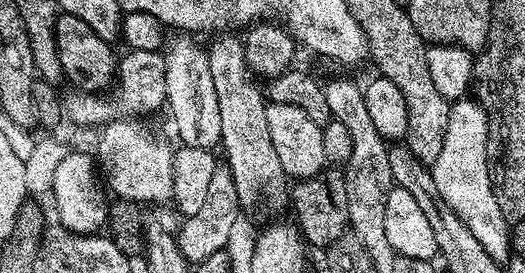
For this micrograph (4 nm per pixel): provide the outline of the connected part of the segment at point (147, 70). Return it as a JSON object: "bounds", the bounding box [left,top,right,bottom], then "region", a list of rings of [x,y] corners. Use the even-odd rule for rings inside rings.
{"bounds":[62,51,166,127],"region":[[[130,51],[118,59],[116,82],[111,93],[95,93],[81,89],[65,92],[62,109],[67,120],[82,127],[105,125],[119,117],[130,117],[133,111],[154,111],[166,98],[166,60],[158,51]],[[98,123],[98,124],[97,124]]]}

